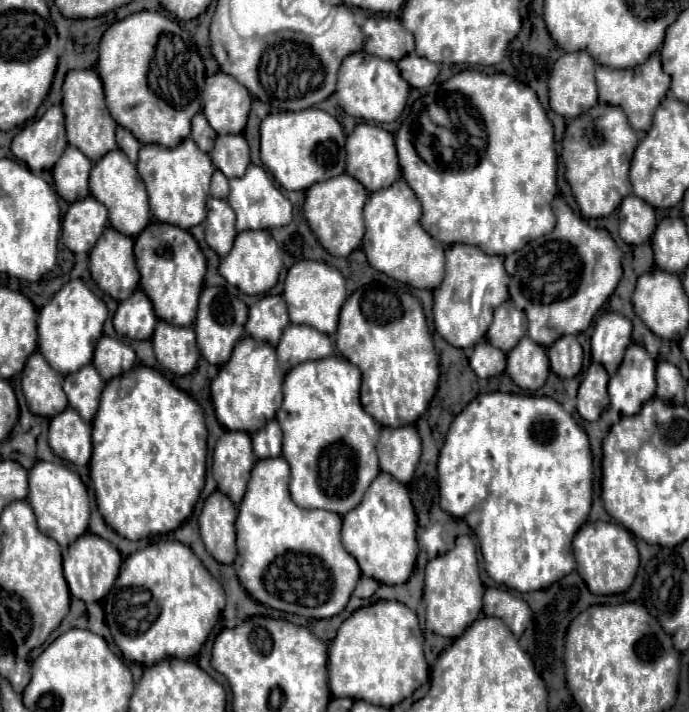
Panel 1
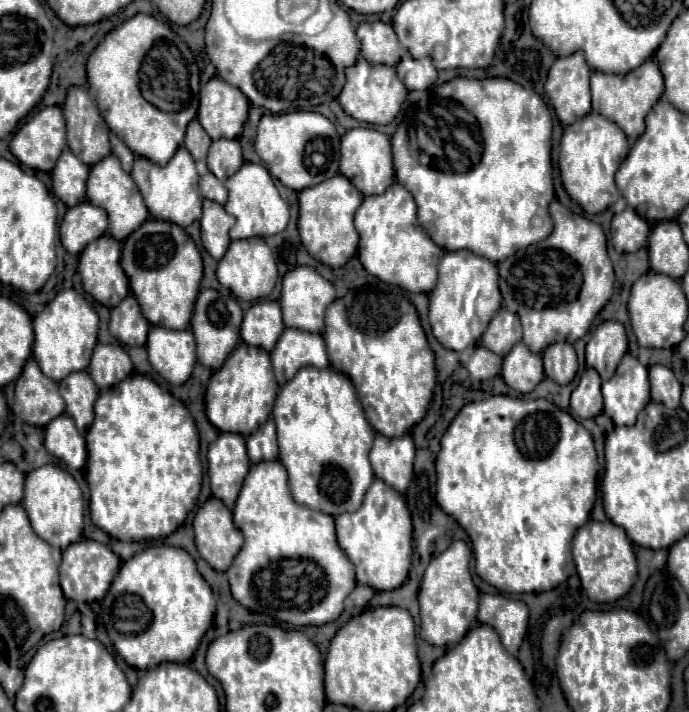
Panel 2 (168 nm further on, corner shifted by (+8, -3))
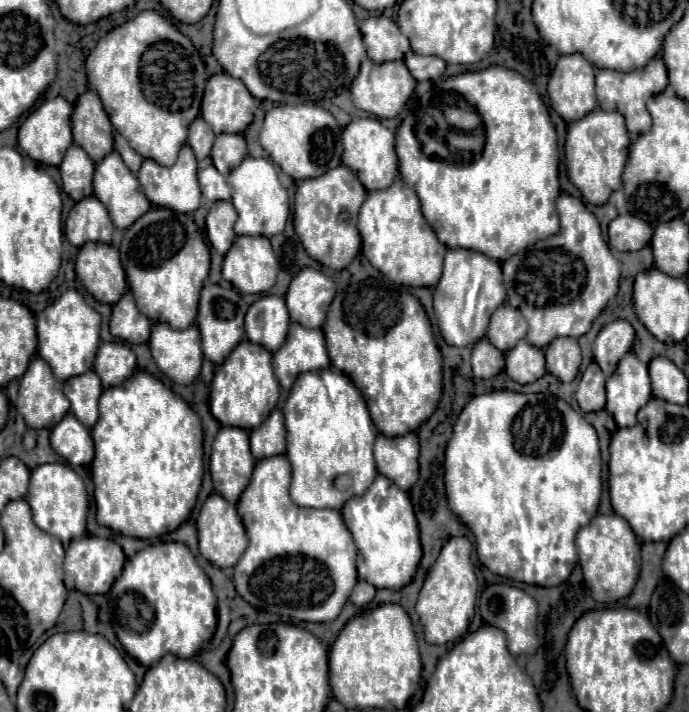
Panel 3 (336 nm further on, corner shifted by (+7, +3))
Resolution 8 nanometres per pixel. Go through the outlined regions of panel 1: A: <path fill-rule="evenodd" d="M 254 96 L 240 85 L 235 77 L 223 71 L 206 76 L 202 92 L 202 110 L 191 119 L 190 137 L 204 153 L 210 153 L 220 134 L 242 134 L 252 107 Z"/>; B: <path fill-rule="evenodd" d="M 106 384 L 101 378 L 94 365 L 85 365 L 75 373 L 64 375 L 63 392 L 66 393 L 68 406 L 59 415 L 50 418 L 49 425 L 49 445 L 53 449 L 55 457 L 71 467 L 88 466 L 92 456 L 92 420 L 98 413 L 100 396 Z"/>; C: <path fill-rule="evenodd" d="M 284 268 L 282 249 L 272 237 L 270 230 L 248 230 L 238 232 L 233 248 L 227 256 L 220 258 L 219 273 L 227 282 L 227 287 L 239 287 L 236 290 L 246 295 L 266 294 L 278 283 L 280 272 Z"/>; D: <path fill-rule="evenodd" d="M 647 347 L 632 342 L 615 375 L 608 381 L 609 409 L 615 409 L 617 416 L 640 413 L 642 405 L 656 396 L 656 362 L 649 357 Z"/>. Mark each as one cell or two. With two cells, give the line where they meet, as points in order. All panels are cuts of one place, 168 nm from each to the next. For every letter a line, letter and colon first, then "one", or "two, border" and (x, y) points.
A: two, border (202, 111), (207, 123), (218, 135)
B: two, border (68, 406), (74, 408), (84, 420), (90, 423)
C: one
D: one

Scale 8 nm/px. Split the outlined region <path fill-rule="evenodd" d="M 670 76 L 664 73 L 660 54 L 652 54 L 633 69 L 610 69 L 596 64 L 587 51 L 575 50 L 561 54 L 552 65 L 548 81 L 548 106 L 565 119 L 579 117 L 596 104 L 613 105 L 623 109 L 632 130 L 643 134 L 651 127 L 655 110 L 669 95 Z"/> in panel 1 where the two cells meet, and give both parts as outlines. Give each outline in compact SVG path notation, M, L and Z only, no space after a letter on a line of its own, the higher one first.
M575 50L561 54L552 65L548 81L548 106L565 119L579 117L598 104L598 89L595 79L596 62L587 51Z
M659 53L650 55L643 64L636 65L633 69L610 69L596 64L595 79L598 104L609 104L623 109L632 130L639 134L650 129L657 106L669 95L670 90L670 76L662 69Z

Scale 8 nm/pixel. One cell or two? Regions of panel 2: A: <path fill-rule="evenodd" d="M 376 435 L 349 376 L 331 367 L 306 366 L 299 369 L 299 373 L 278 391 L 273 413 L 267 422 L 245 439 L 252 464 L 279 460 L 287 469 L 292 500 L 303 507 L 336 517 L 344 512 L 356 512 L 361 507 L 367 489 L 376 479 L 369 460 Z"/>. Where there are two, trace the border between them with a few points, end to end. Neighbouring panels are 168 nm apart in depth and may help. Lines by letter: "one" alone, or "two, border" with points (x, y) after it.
A: two, border (271, 416), (275, 425), (278, 459)

